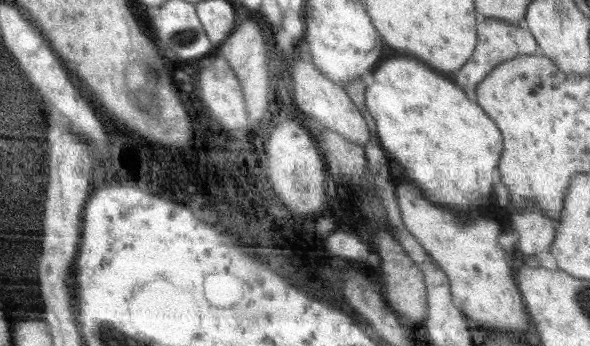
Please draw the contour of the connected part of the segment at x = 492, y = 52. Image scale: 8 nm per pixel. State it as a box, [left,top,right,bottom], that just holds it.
[453,16,540,90]

